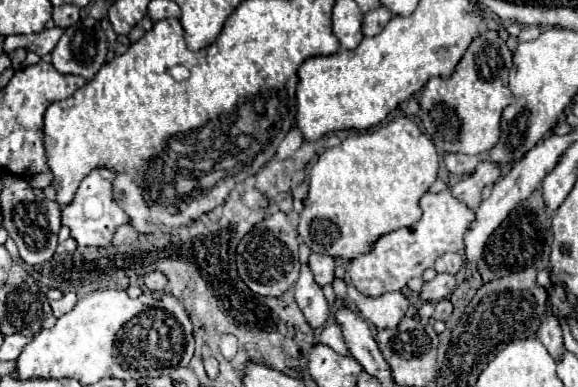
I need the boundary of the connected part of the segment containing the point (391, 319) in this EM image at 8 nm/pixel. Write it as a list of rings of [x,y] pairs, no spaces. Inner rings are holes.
[[[348,286],[348,298],[354,302],[358,312],[380,330],[398,326],[410,306],[408,298],[400,292],[388,292],[378,298],[370,298],[360,294],[354,286]]]

